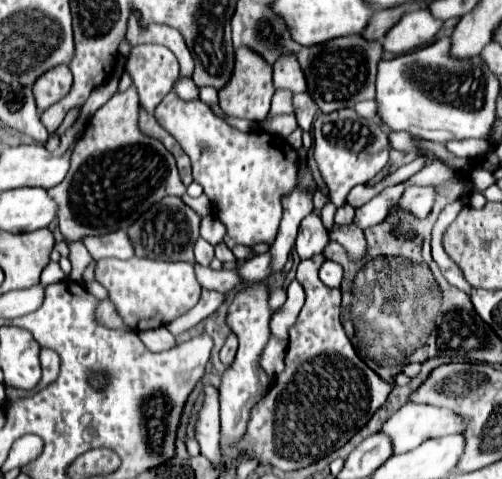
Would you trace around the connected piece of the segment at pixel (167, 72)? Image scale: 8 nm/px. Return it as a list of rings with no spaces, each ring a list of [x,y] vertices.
[[[141,44],[127,56],[125,72],[139,90],[141,106],[153,114],[155,106],[169,94],[179,76],[179,64],[171,50],[157,44]]]

